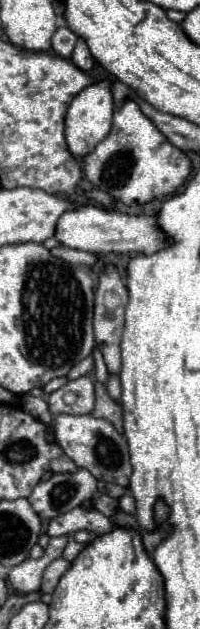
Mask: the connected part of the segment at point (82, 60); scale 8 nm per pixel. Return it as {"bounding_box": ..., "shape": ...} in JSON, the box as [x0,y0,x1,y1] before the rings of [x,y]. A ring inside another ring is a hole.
{"bounding_box":[71,38,95,70],"shape":[[[81,38],[77,40],[77,46],[75,46],[73,56],[71,56],[71,62],[73,62],[77,68],[81,68],[81,70],[91,70],[93,64],[95,64],[95,60],[93,60],[91,54],[89,54],[87,44],[85,44]]]}

